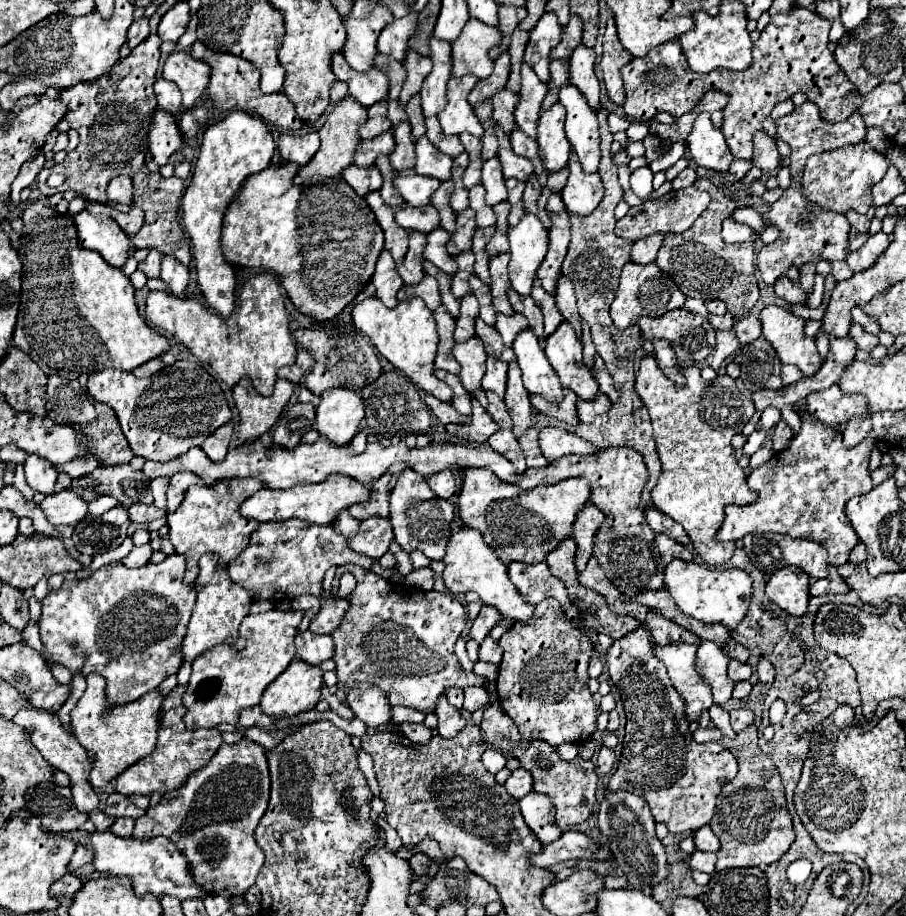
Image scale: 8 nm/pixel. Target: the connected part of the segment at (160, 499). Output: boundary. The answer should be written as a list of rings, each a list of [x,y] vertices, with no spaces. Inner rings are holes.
[[[154,479],[150,483],[150,491],[154,495],[154,505],[158,509],[166,507],[166,489],[168,489],[168,479]]]

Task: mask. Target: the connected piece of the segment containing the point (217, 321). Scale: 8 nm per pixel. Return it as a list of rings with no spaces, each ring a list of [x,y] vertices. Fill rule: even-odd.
[[[260,273],[246,281],[228,317],[204,307],[196,299],[180,299],[166,291],[150,291],[146,299],[146,317],[156,327],[174,333],[200,363],[208,363],[230,387],[234,387],[240,377],[250,377],[260,395],[270,395],[276,371],[296,361],[296,343],[288,329],[284,297],[272,273]]]

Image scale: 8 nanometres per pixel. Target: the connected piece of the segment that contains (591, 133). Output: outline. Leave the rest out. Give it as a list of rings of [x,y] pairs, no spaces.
[[[574,85],[560,87],[560,103],[566,107],[566,137],[576,151],[586,173],[596,173],[600,161],[598,121],[594,109],[586,103]]]

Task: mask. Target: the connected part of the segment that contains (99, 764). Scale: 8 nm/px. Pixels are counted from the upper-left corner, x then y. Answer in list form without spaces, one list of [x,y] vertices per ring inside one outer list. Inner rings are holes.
[[[90,675],[88,687],[76,707],[70,713],[72,735],[84,745],[86,751],[94,753],[94,763],[90,771],[92,789],[104,787],[110,779],[118,777],[126,767],[134,761],[146,757],[156,745],[156,729],[158,729],[158,711],[162,705],[162,695],[158,691],[150,691],[142,695],[138,701],[130,705],[116,705],[114,709],[106,707],[104,701],[104,681],[98,675]]]

